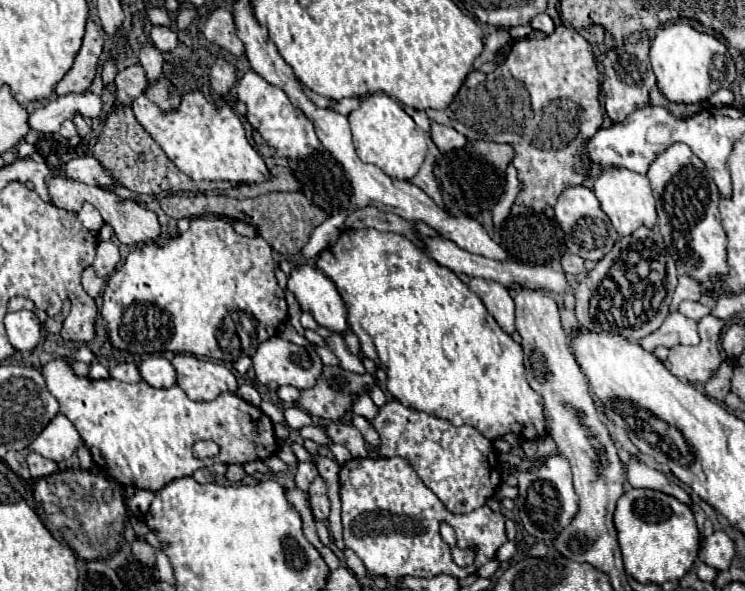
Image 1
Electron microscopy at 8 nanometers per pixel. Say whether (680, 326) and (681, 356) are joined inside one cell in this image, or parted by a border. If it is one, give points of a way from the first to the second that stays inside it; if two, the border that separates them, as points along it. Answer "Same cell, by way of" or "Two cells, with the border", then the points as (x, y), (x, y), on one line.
Two cells, with the border (669, 350), (671, 347), (676, 347), (677, 345), (698, 345), (700, 337), (697, 331), (697, 322)

